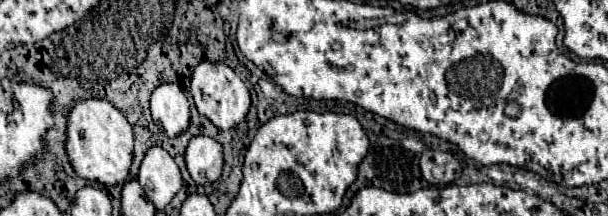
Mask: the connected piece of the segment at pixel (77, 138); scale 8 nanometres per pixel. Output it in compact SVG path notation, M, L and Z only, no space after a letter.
M105 99L77 101L69 113L67 155L71 155L71 165L75 167L77 175L107 187L123 185L131 175L133 163L133 131L129 121Z

